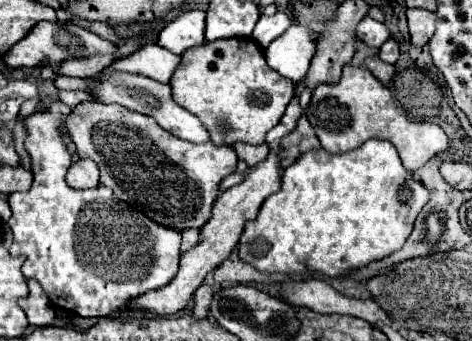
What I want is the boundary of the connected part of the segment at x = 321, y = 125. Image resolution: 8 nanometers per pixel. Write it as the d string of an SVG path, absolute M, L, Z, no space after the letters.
M346 65L336 85L318 85L312 93L312 101L308 103L306 115L322 147L328 153L352 151L362 145L362 141L368 141L370 137L380 137L396 147L404 167L414 173L428 159L448 149L446 133L434 123L410 121L404 111L396 107L390 89L384 87L366 67Z

